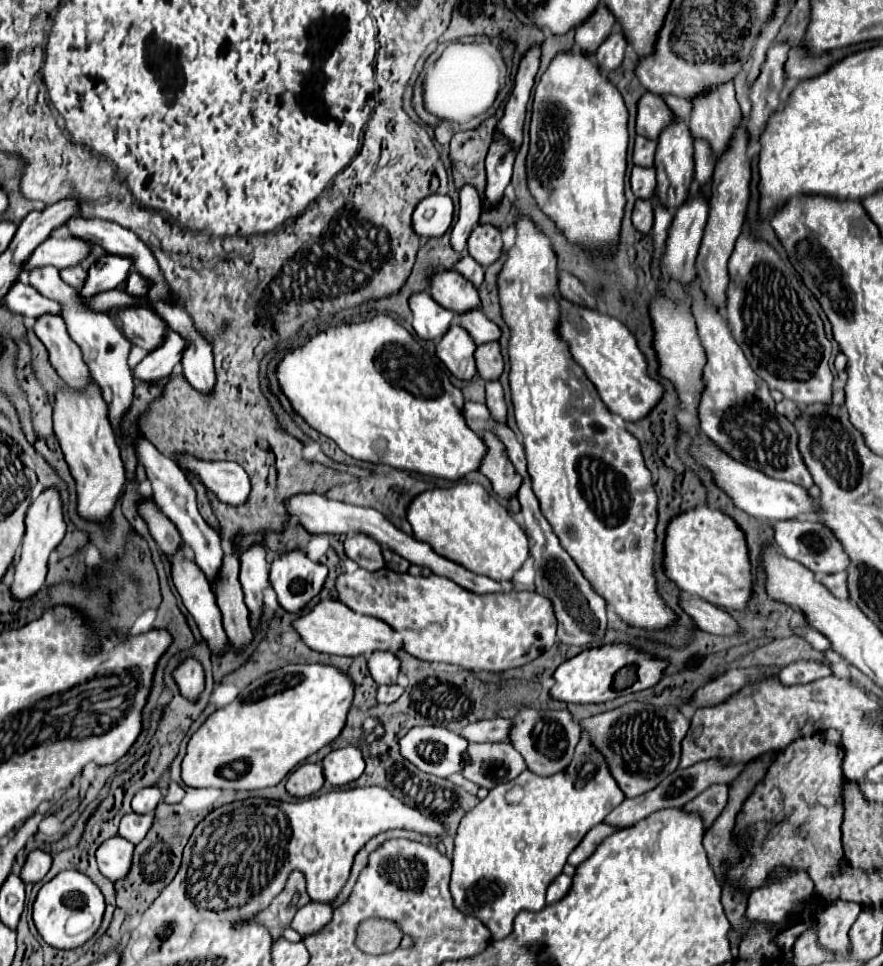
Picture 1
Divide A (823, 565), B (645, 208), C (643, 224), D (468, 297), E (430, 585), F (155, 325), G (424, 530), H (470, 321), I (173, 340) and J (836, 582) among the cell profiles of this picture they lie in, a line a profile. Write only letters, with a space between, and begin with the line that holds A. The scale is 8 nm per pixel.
A
B C
D
E
F
G
H
I
J

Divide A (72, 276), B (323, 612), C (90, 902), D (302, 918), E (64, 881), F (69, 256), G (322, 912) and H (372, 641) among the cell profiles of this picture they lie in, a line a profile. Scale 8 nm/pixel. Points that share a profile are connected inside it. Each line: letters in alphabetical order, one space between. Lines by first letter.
A
B H
C E
D G
F

